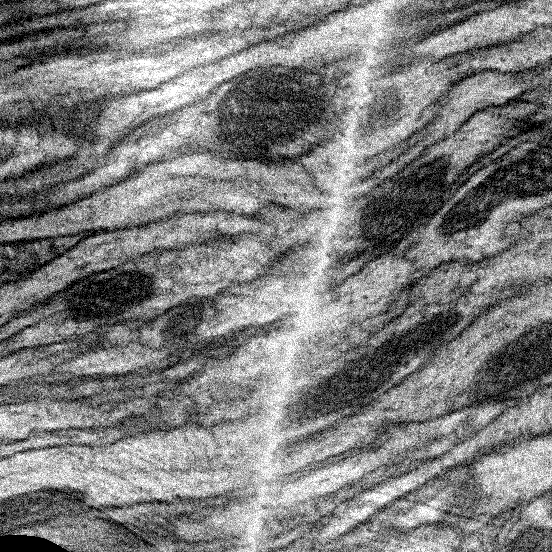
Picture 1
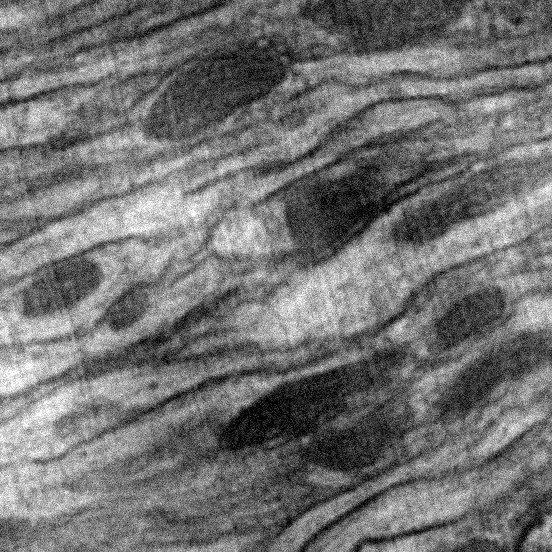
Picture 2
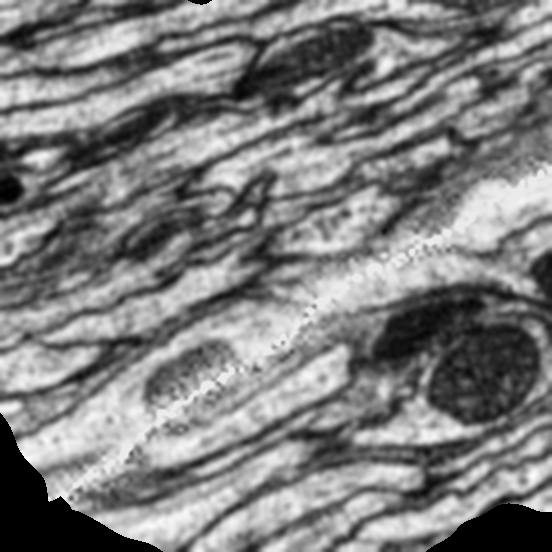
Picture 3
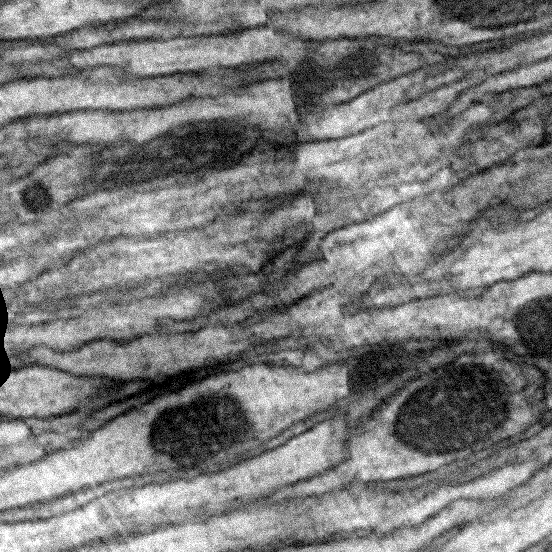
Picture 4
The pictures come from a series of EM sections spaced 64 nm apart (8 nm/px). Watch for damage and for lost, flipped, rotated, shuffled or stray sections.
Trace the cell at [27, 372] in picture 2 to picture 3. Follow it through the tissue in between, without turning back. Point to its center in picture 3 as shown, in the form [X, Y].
[32, 367]

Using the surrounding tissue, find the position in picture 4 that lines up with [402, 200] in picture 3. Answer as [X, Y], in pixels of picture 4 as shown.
[419, 227]

